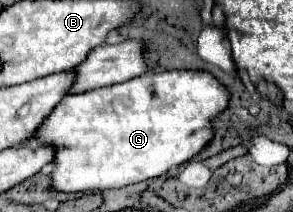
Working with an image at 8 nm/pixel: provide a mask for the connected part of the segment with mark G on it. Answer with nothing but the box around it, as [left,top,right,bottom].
[33,70,231,192]

